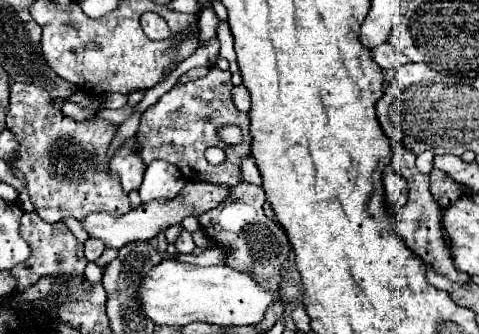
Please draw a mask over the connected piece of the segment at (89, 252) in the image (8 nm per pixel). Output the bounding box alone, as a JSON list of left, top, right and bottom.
[84,238,106,261]

